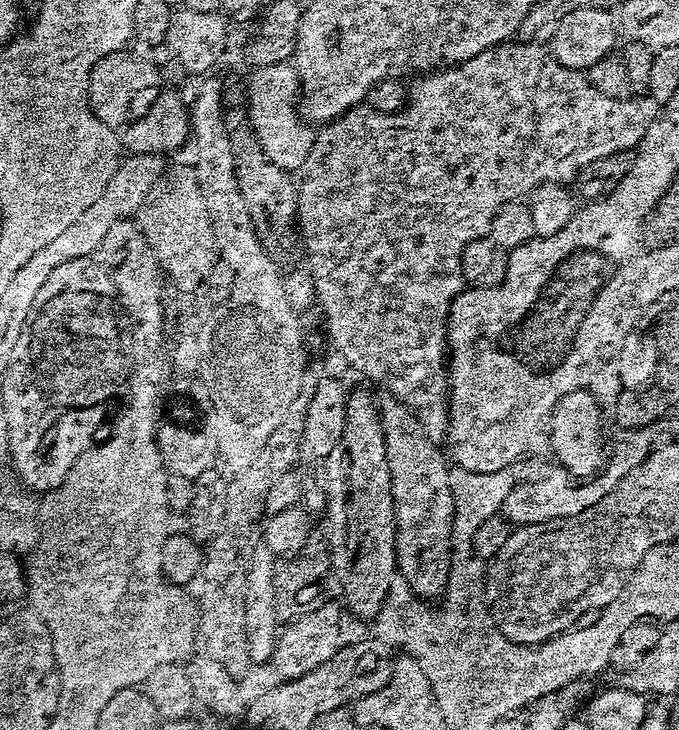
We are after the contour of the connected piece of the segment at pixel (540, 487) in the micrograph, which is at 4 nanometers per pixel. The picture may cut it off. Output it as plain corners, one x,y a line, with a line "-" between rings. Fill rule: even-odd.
652,426
623,429
619,433
621,436
616,449
613,452
611,449
602,471
595,478
577,479
567,469
556,466
546,474
546,478
538,478
538,482
517,482
510,490
510,494
506,494
506,502
502,509
504,518
509,524
519,526
521,524
541,524
558,518
570,518
574,514
582,514
582,510
606,498
606,494
610,494
610,490
618,486
621,478
630,474
634,466
638,466
652,453
652,449
658,444
655,430
656,428

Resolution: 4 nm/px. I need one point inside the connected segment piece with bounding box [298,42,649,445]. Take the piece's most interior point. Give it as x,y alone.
388,201

